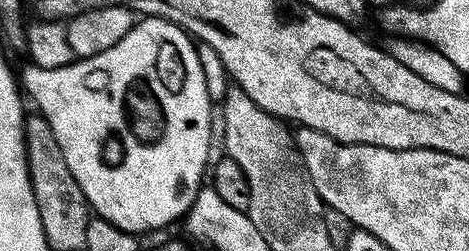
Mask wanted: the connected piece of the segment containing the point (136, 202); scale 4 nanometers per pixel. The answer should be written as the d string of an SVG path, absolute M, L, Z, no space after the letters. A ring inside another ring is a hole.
M144 17L114 47L100 51L99 54L79 57L72 60L69 65L51 69L42 69L33 63L27 66L27 69L20 73L21 84L28 97L30 92L31 99L38 104L37 112L40 116L48 119L48 127L52 135L56 135L56 143L60 143L60 151L64 151L64 159L68 162L72 175L76 175L76 183L80 183L80 191L84 191L87 203L97 216L135 235L150 233L153 229L162 229L173 221L181 222L185 218L196 195L204 188L204 178L207 176L208 162L211 160L210 108L212 108L212 102L208 95L208 87L204 87L204 71L200 71L198 50L190 34L159 17Z

